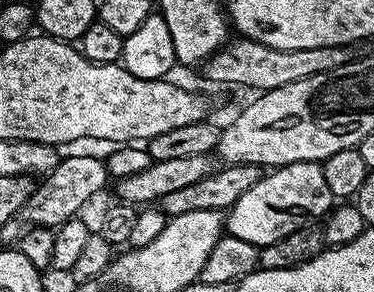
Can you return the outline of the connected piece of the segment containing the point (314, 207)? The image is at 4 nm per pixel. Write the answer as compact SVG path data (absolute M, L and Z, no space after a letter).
M292 163L262 174L261 179L255 181L255 185L251 185L251 189L247 189L247 193L243 193L239 201L235 201L235 205L225 215L225 231L242 241L251 241L251 245L260 249L271 245L271 241L279 241L279 237L287 237L287 233L295 233L295 229L324 220L334 203L331 189L327 189L327 180L323 177L321 163Z

